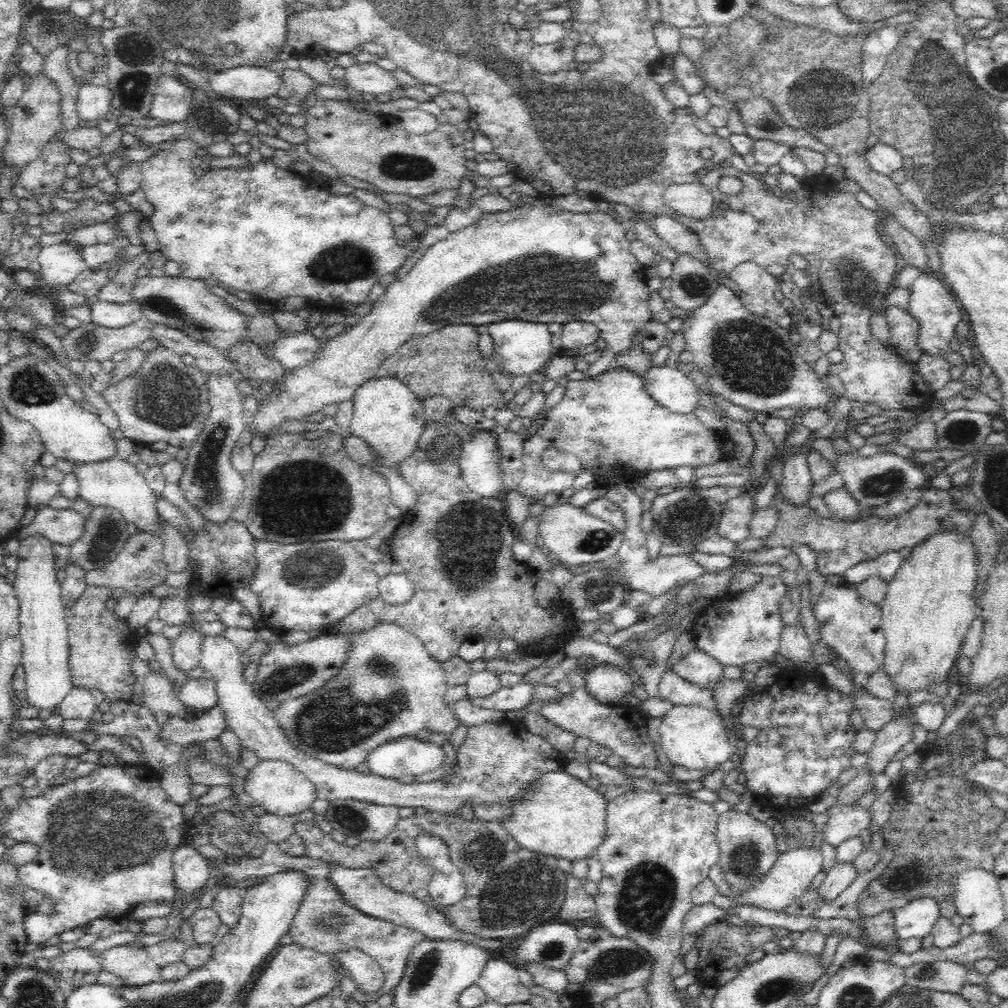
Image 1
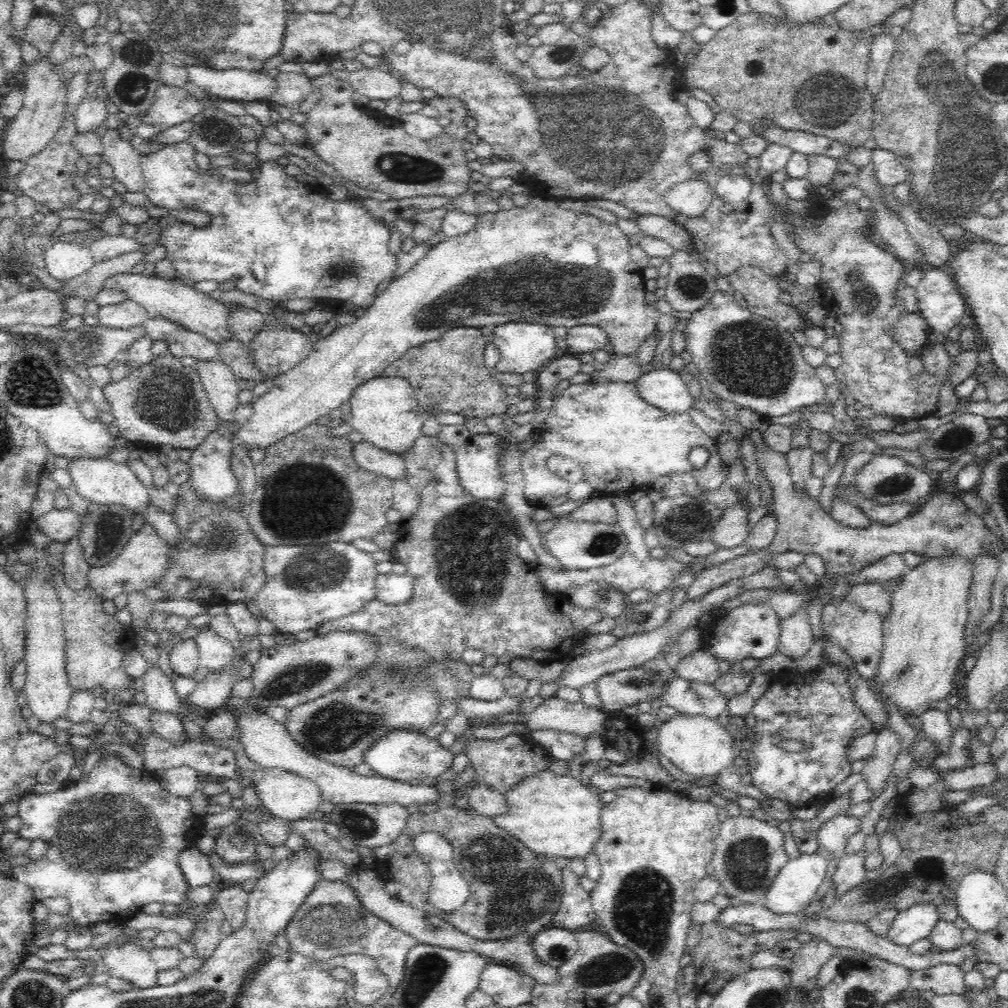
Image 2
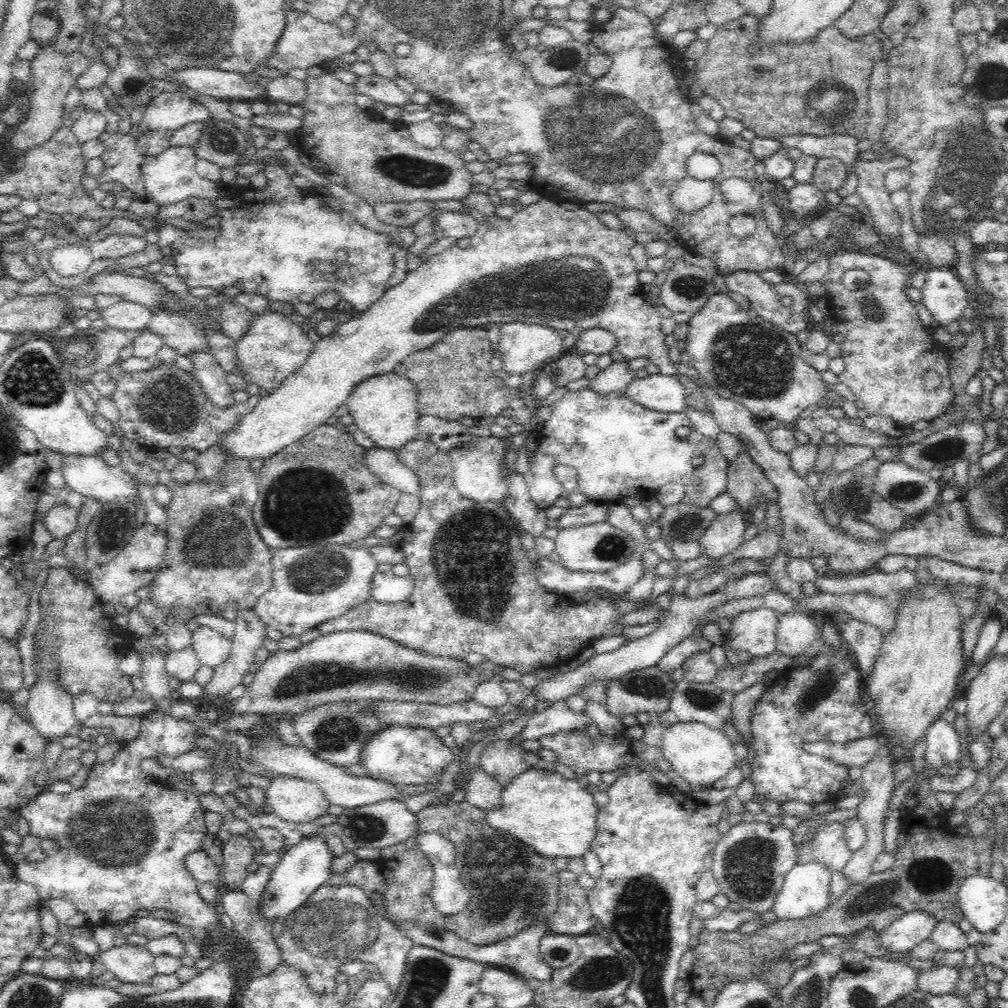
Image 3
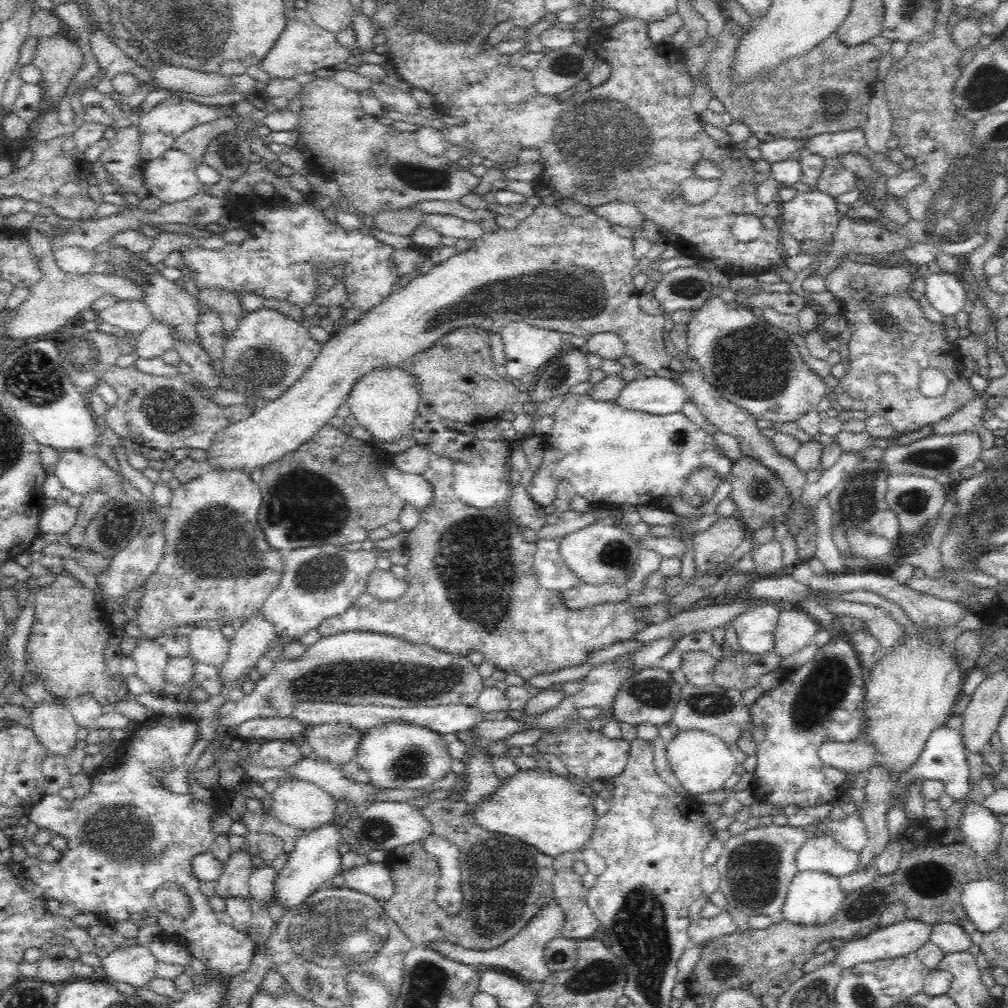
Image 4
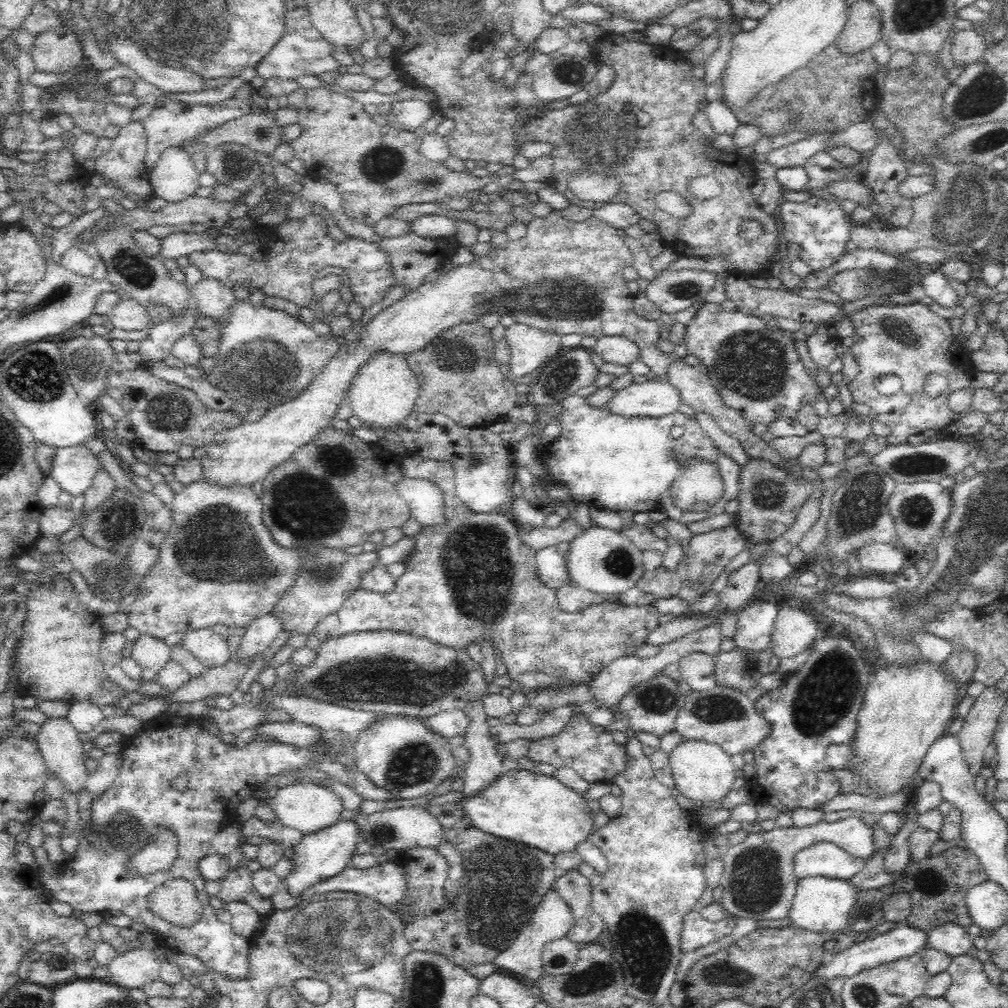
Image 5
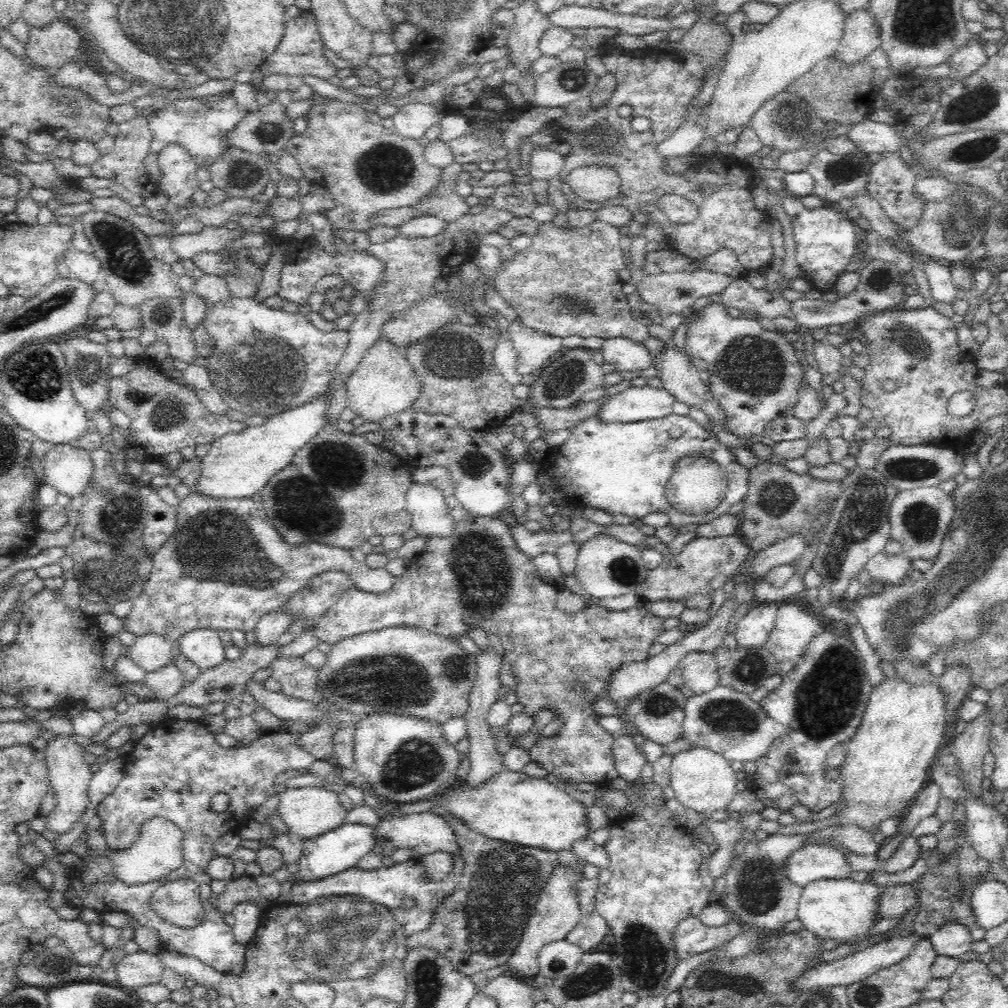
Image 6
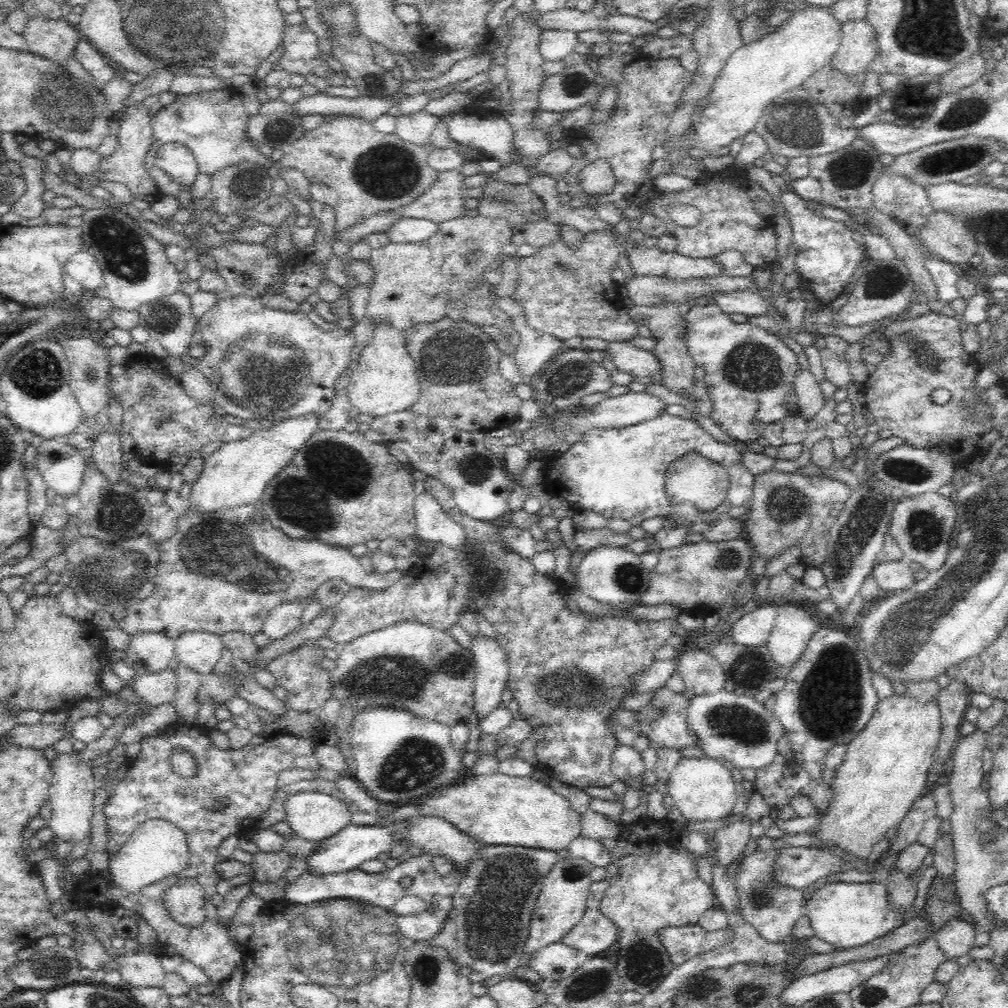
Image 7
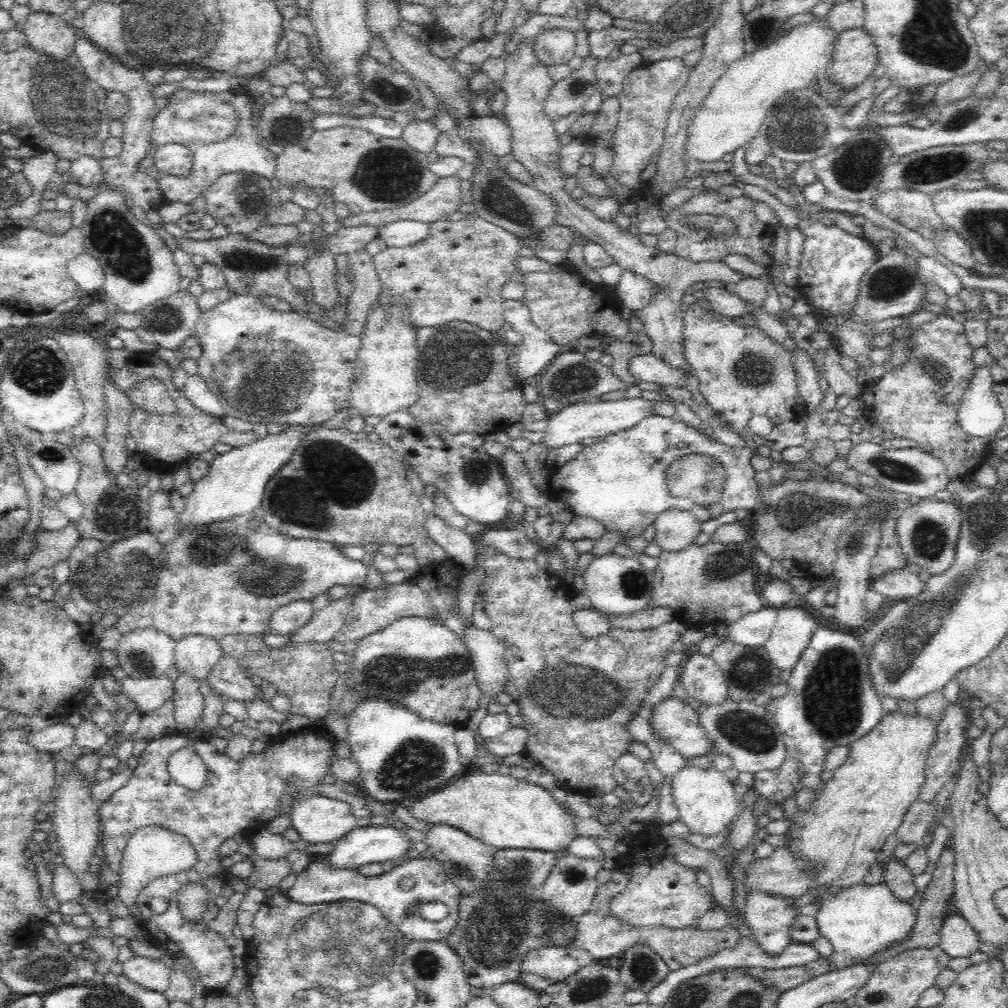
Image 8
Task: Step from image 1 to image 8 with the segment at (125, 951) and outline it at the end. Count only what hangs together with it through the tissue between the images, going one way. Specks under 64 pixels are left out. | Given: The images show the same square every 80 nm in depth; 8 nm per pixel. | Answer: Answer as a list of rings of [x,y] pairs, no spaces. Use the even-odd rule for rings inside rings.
[[[135,956],[122,963],[123,975],[146,990],[154,990],[165,994],[170,986],[172,970],[158,959]]]

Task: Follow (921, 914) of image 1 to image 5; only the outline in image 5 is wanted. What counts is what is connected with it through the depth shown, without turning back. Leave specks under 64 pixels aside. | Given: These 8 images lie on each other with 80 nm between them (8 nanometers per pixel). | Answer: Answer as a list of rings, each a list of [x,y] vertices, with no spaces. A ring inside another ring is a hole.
[[[902,924],[900,927],[882,935],[875,935],[865,941],[850,946],[850,948],[833,953],[812,974],[812,979],[816,981],[827,981],[828,979],[852,978],[864,971],[910,956],[927,944],[927,932],[922,931],[910,924]]]

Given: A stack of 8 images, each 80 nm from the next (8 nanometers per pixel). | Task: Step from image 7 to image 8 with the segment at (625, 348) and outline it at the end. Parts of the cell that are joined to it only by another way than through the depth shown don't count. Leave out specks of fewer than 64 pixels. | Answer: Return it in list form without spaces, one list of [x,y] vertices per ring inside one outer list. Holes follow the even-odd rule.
[[[652,354],[634,357],[629,364],[632,376],[638,382],[657,384],[662,388],[684,388],[688,384],[688,373],[680,372]]]

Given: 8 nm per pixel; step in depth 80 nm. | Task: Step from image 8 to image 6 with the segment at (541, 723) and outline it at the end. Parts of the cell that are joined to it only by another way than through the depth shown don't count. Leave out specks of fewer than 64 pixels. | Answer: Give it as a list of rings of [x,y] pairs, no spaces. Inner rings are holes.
[[[418,467],[414,470],[414,472],[412,472],[411,479],[413,482],[434,485],[434,487],[442,493],[442,497],[444,497],[444,502],[446,503],[446,508],[456,523],[453,535],[451,537],[429,538],[426,550],[422,552],[420,556],[410,560],[405,572],[395,578],[392,588],[389,588],[386,592],[366,592],[351,586],[344,593],[343,598],[339,602],[336,602],[336,605],[333,608],[330,608],[330,610],[326,612],[326,615],[315,625],[313,632],[315,633],[316,638],[318,638],[318,640],[322,643],[334,645],[338,644],[338,642],[342,642],[342,640],[354,638],[354,636],[360,636],[368,632],[380,631],[391,627],[402,627],[403,625],[424,628],[430,632],[434,632],[436,635],[440,635],[446,639],[451,639],[452,641],[455,641],[457,637],[464,635],[471,625],[480,627],[480,629],[484,632],[492,631],[492,633],[498,635],[498,637],[500,637],[500,641],[502,641],[504,656],[506,656],[506,661],[508,661],[510,671],[512,671],[512,676],[516,681],[513,691],[515,691],[518,696],[518,702],[522,705],[523,712],[529,713],[533,716],[536,712],[540,712],[545,709],[550,710],[554,717],[560,717],[560,726],[554,730],[554,735],[539,741],[529,753],[530,759],[533,762],[536,762],[536,764],[539,764],[539,766],[544,768],[544,770],[555,774],[558,780],[564,780],[564,782],[568,782],[568,784],[582,784],[582,782],[588,782],[588,784],[598,784],[598,786],[602,789],[607,787],[614,778],[617,778],[612,752],[616,737],[609,734],[607,730],[600,725],[599,719],[601,715],[597,714],[594,710],[593,704],[602,696],[609,697],[610,682],[612,682],[612,676],[614,676],[616,672],[620,672],[624,666],[630,666],[630,664],[640,664],[640,662],[650,660],[651,648],[658,642],[658,636],[666,632],[664,627],[665,620],[652,616],[652,614],[649,614],[643,607],[639,608],[637,606],[630,608],[629,610],[624,610],[623,612],[610,611],[600,606],[587,608],[584,613],[566,613],[561,609],[558,609],[559,586],[555,584],[545,584],[537,575],[533,559],[520,552],[520,549],[516,547],[514,537],[512,537],[512,533],[510,533],[510,526],[508,526],[504,520],[500,520],[498,517],[471,517],[468,515],[466,510],[464,510],[464,507],[455,497],[454,483],[452,483],[452,479],[450,479],[448,471],[446,471],[446,469],[442,469],[442,467]]]

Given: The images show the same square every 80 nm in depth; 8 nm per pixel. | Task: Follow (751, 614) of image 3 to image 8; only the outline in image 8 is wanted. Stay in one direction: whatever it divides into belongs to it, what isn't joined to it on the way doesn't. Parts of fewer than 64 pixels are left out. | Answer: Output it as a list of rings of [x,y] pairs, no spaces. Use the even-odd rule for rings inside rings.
[[[772,607],[752,612],[728,628],[728,639],[744,647],[764,648],[775,626],[777,615],[777,610]]]

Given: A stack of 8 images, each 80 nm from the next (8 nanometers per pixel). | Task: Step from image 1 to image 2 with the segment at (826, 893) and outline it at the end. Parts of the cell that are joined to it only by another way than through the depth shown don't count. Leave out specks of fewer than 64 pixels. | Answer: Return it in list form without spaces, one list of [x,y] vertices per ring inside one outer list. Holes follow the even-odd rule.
[[[874,832],[867,835],[864,848],[856,854],[848,854],[839,860],[838,866],[833,874],[834,887],[836,887],[837,896],[848,892],[852,888],[864,884],[867,880],[866,867],[867,858],[876,852],[880,852],[881,836]]]

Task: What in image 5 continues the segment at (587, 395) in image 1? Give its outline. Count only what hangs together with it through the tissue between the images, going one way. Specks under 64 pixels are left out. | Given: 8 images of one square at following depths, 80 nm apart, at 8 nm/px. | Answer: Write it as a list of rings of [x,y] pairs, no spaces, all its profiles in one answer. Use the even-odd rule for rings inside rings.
[[[580,395],[567,396],[562,402],[562,416],[559,424],[562,426],[562,436],[553,443],[546,446],[542,454],[543,464],[548,469],[548,474],[554,482],[562,484],[568,488],[569,496],[578,499],[583,506],[598,505],[608,508],[614,512],[650,512],[651,510],[664,510],[670,520],[680,522],[680,524],[695,523],[725,512],[726,505],[730,500],[738,498],[740,492],[741,466],[732,460],[732,457],[724,454],[711,438],[700,428],[697,420],[690,416],[685,416],[680,412],[674,412],[660,418],[621,418],[613,416],[608,410],[597,410],[588,406]],[[672,426],[682,426],[685,429],[683,436],[674,439],[670,435]],[[688,458],[699,458],[718,465],[724,481],[724,494],[718,502],[704,512],[684,512],[681,511],[672,497],[670,497],[670,484],[676,480]]]

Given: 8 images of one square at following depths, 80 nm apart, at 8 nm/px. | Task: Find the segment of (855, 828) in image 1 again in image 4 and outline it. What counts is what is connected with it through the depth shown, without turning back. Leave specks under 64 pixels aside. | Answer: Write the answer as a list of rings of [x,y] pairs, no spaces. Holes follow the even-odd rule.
[[[818,835],[807,840],[795,859],[797,871],[824,872],[836,879],[862,868],[859,854],[844,849],[830,835]]]

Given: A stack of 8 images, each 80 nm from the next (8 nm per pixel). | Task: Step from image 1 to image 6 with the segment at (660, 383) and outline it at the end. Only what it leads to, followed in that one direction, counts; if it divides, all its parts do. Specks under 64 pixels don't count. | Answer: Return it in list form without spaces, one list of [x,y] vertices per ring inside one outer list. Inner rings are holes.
[[[646,385],[630,387],[603,400],[596,418],[606,423],[635,423],[660,419],[672,413],[675,398],[668,389]]]

